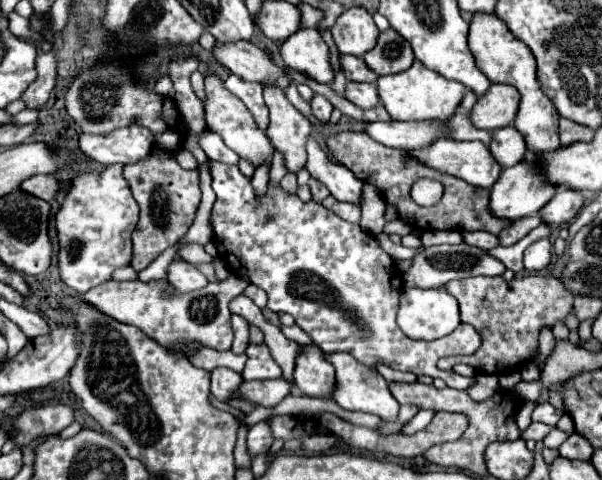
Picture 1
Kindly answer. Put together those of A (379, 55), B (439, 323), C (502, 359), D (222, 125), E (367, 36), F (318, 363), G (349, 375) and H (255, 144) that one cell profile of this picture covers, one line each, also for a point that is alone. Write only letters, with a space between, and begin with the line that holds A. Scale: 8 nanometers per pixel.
A
B
C
D H
E
F
G

